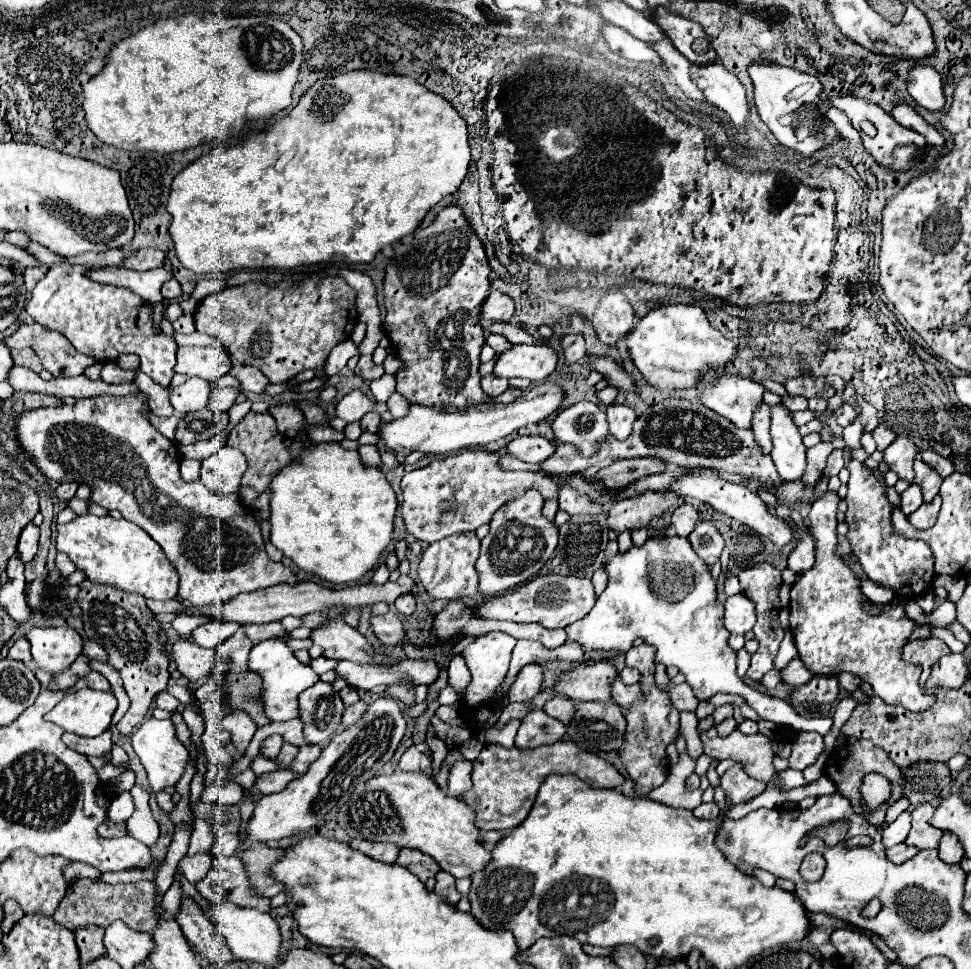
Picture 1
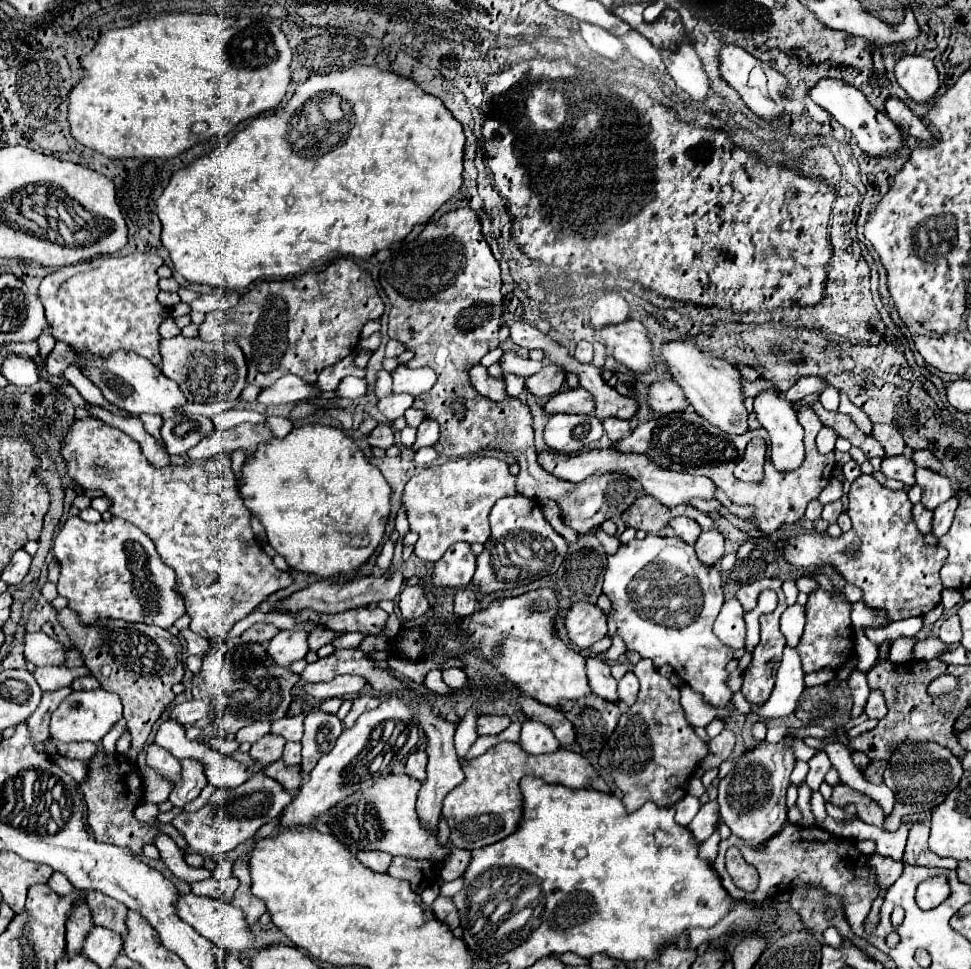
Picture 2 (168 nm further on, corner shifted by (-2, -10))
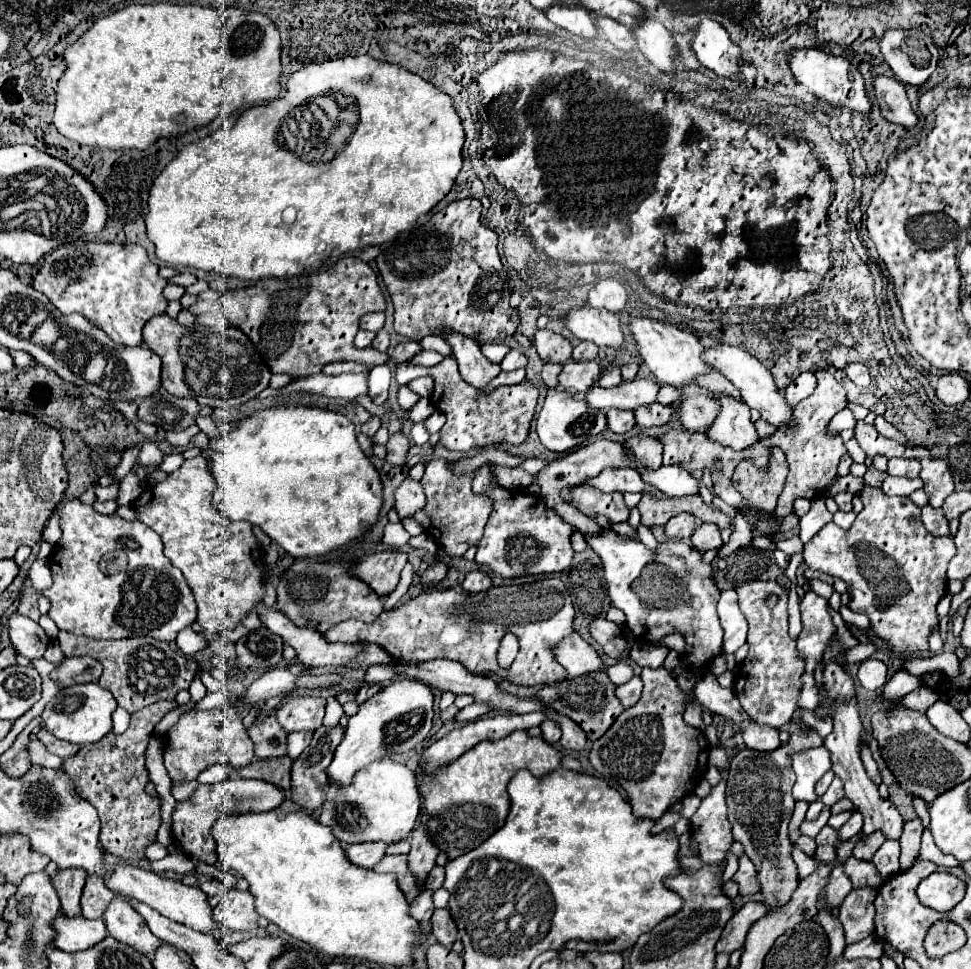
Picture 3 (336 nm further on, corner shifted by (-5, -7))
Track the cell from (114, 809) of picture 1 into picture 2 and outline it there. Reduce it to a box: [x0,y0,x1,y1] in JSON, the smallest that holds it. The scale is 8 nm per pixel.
[155,832,213,884]

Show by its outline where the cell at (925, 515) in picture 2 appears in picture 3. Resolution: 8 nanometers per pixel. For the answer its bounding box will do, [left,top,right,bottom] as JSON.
[922,505,950,537]

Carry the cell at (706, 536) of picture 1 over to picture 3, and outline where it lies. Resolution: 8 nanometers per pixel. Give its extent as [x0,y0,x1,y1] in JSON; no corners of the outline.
[690,523,722,553]

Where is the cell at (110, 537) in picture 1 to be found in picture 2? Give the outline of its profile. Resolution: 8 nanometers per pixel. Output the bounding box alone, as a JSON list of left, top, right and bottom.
[53,516,185,628]

